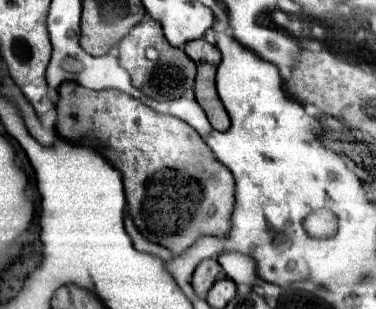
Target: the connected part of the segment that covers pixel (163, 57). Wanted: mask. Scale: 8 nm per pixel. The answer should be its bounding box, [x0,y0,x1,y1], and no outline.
[119,20,197,100]

